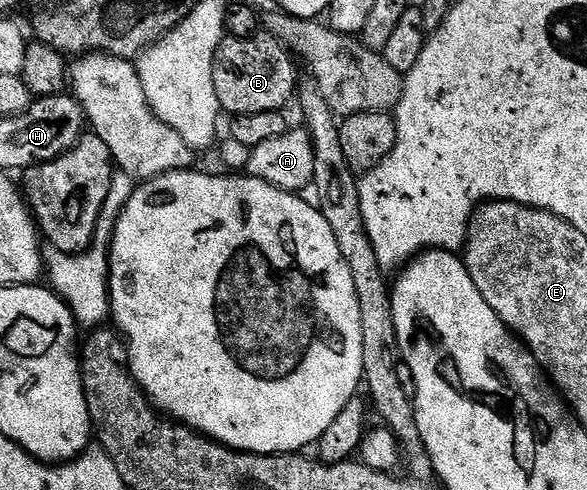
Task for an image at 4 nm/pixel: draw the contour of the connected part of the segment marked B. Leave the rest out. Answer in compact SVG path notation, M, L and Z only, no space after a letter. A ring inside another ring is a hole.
M257 34L245 40L221 40L213 62L213 84L221 109L232 112L233 117L287 109L288 99L298 92L295 67L288 49L273 36Z

